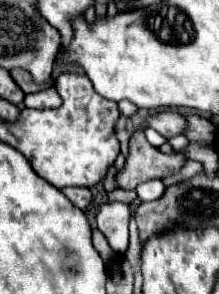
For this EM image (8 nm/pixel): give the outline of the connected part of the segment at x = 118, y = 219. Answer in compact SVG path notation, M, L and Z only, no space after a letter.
M137 197L131 204L106 203L100 207L96 221L98 229L108 239L110 247L116 253L124 253L128 249L128 221L130 221L130 206L139 206L142 201Z

